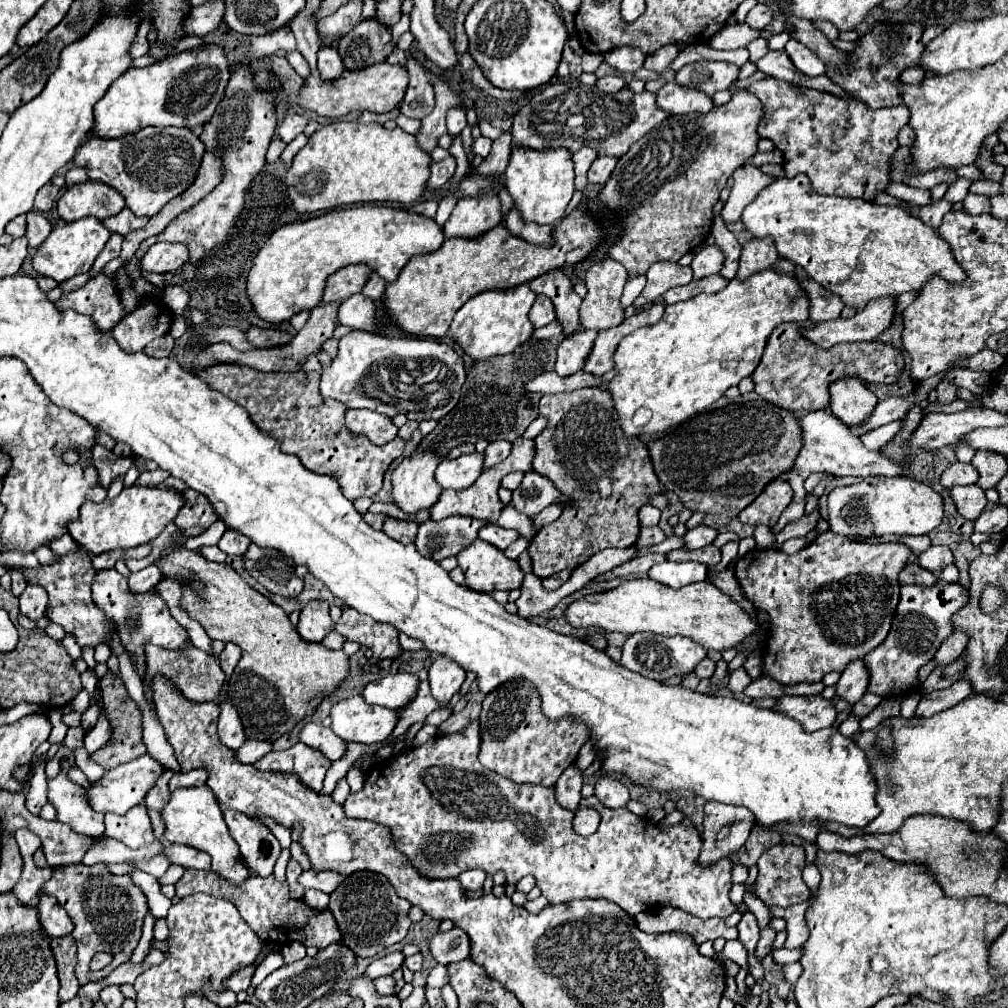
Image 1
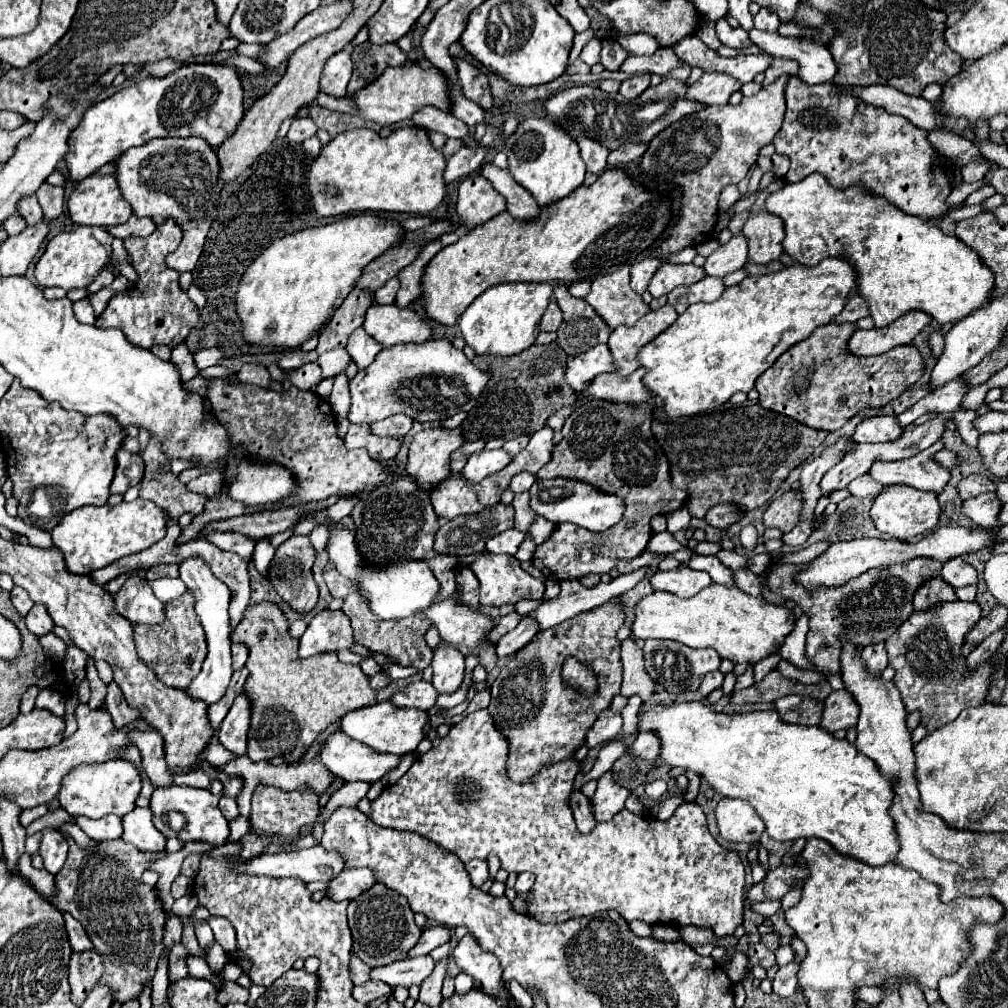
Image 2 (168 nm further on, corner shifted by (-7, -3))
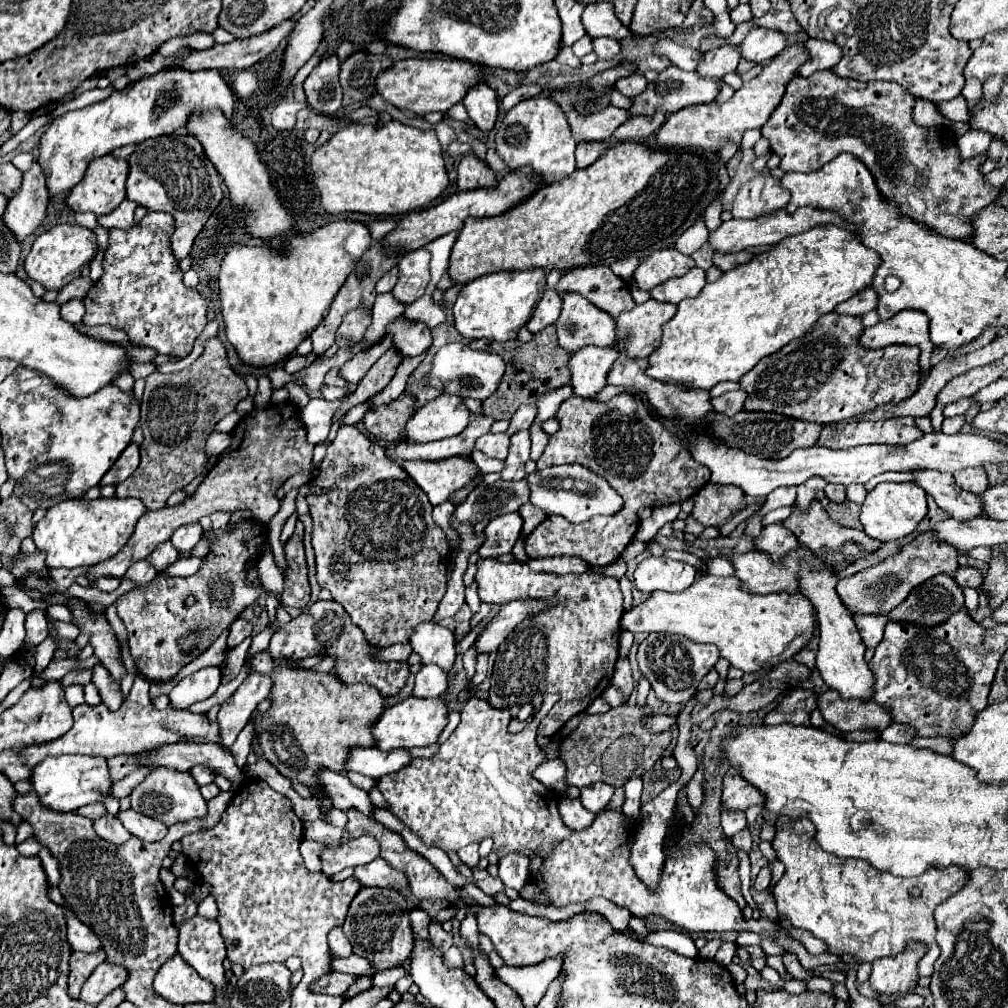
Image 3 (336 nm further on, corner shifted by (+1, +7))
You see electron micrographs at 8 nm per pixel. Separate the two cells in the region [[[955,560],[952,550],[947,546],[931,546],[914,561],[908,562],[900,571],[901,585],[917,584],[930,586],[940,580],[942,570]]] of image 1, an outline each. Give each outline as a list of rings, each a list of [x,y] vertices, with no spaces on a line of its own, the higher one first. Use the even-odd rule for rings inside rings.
[[[931,546],[928,550],[920,554],[915,561],[927,571],[932,571],[934,575],[941,576],[942,570],[951,565],[955,560],[952,550],[947,546]]]
[[[914,560],[908,562],[902,571],[900,571],[898,580],[901,585],[917,584],[930,586],[940,580],[940,577],[934,575],[932,571],[927,571]]]

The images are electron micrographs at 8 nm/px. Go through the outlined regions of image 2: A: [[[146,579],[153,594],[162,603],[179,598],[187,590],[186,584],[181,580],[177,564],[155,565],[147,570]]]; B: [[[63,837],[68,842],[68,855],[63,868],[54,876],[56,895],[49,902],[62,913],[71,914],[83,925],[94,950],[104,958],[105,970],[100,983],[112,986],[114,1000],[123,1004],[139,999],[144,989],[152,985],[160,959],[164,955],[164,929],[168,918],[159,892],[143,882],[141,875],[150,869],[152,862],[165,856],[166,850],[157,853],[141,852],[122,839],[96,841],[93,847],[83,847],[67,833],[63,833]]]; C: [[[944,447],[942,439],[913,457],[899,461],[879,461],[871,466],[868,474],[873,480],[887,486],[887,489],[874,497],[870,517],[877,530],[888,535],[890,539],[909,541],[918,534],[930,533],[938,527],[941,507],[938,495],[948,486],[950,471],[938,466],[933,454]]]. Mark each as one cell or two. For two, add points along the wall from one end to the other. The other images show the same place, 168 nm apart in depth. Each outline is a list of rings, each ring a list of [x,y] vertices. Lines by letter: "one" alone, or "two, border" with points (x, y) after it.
A: two, border (179, 577), (162, 576), (148, 581)
B: one
C: two, border (887, 487), (890, 484), (910, 485), (916, 489), (929, 491), (937, 495)

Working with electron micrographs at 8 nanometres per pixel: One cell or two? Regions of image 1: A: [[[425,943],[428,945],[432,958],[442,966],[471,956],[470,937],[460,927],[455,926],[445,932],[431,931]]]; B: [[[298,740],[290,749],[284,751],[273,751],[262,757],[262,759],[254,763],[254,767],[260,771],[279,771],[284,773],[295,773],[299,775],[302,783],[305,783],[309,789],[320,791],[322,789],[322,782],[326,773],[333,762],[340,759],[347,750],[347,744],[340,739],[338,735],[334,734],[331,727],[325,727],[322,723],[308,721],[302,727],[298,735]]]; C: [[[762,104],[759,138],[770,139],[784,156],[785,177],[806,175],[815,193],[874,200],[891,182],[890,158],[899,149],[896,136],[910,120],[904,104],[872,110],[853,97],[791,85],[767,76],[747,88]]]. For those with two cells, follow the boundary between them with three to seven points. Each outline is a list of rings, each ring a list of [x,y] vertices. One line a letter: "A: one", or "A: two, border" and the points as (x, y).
A: one
B: two, border (299, 742), (303, 742), (321, 751), (333, 761)
C: one

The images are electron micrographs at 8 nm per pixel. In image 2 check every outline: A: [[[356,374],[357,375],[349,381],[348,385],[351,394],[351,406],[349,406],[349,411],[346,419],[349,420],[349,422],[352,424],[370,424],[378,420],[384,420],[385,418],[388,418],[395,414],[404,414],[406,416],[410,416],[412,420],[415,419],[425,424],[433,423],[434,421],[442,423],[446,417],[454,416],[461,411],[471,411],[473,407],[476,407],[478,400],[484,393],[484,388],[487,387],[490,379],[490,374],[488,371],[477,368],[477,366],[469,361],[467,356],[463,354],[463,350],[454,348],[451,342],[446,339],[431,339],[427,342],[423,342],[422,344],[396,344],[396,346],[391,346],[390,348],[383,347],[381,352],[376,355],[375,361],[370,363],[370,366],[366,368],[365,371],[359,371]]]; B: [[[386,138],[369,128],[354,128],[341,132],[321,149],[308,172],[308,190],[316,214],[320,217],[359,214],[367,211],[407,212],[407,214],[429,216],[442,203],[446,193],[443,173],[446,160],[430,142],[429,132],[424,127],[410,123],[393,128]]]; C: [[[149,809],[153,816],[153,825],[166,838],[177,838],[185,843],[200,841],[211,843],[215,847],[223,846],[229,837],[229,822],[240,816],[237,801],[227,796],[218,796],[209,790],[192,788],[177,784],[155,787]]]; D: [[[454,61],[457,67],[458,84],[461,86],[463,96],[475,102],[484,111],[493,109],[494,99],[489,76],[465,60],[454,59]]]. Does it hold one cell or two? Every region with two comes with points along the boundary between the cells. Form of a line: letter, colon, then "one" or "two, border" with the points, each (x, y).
A: one
B: one
C: two, border (218, 796), (218, 809), (229, 821)
D: one

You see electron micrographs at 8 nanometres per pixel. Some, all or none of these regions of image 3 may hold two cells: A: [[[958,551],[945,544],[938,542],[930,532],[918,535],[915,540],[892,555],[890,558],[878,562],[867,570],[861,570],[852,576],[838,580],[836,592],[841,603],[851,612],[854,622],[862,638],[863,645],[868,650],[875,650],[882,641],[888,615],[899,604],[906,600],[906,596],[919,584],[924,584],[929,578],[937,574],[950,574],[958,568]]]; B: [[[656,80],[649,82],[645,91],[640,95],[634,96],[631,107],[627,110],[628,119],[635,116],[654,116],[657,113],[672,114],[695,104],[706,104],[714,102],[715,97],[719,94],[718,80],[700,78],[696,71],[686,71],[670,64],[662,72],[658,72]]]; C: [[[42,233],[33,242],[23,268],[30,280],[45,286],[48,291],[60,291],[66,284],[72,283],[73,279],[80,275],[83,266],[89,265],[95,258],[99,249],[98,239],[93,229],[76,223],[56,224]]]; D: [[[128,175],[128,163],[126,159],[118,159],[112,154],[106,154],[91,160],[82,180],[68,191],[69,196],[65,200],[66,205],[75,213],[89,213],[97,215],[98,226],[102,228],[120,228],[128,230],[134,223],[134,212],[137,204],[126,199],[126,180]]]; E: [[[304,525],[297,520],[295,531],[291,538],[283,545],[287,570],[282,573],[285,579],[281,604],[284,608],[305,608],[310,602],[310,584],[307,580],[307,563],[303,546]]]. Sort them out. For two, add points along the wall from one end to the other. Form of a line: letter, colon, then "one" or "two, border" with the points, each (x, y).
A: two, border (887, 616), (856, 615), (854, 617)
B: one
C: one
D: two, border (126, 199), (112, 211), (97, 217)
E: one

